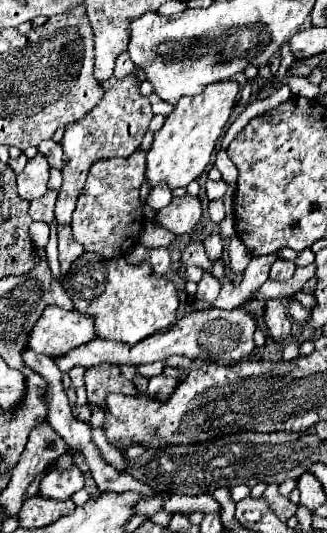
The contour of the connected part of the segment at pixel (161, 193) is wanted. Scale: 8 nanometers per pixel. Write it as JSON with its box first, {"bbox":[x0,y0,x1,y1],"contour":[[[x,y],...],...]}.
{"bbox":[147,184,173,210],"contour":[[[157,184],[155,188],[151,188],[151,192],[147,196],[147,204],[151,204],[155,210],[159,210],[165,204],[169,204],[171,198],[173,198],[171,188],[167,188],[167,184]]]}

